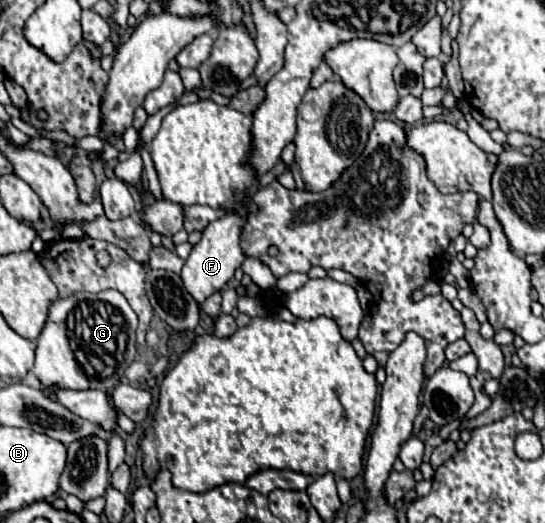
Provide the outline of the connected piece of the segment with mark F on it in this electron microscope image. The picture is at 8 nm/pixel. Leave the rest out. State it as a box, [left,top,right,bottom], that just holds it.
[182,215,244,305]

